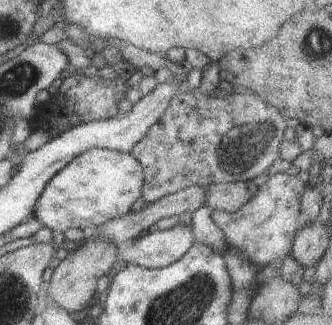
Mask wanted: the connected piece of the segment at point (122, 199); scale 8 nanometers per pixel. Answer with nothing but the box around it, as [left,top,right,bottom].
[34,148,144,231]

